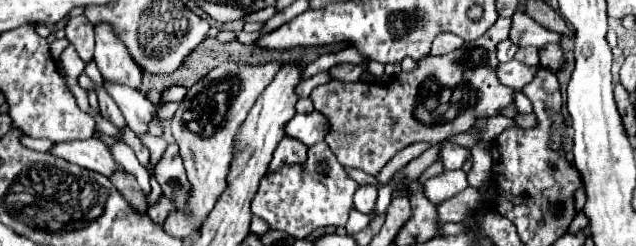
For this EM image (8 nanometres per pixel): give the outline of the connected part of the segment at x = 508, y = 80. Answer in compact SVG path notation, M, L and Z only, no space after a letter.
M511 59L507 63L501 63L499 69L497 69L497 75L499 75L499 81L507 87L513 87L513 89L523 89L525 83L533 81L533 75L537 75L537 69L543 69L541 65L535 65L535 67L529 67L517 59Z

